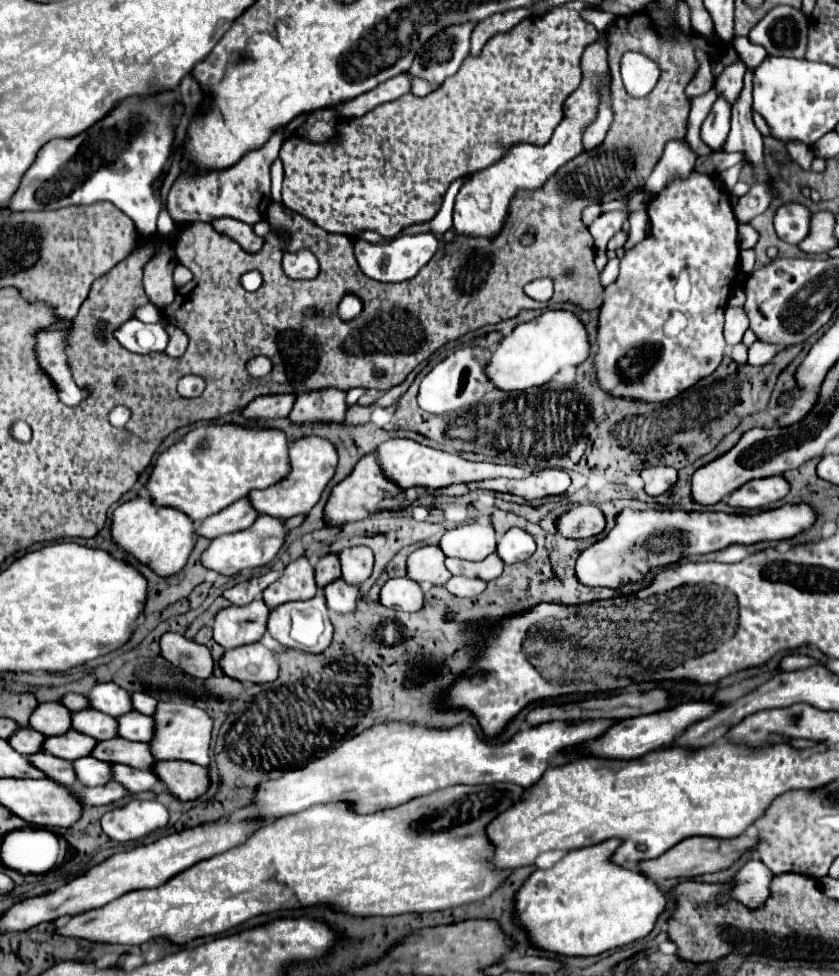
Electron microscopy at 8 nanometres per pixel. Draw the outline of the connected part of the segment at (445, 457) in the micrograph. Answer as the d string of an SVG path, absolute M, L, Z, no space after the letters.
M395 438L395 440L387 440L381 446L377 446L377 456L379 456L379 464L385 472L387 478L395 480L401 488L411 488L411 486L431 486L431 488L441 488L453 482L475 482L475 480L483 480L483 478L497 478L497 476L505 476L505 478L523 478L525 470L515 466L515 464L493 464L493 462L473 462L473 460L465 460L459 454L451 454L451 452L443 452L431 446L423 446L415 440L409 438Z

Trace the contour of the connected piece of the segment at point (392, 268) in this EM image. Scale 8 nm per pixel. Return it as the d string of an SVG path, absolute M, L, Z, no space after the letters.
M419 234L419 236L403 236L389 244L369 244L363 240L355 242L355 256L361 266L361 270L379 282L403 282L415 278L415 274L433 258L437 252L437 240L431 234Z

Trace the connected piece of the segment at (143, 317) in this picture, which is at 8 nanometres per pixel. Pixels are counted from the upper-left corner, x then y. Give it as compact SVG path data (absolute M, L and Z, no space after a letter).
M147 304L138 308L135 311L134 318L144 323L156 323L161 320L160 312L153 304Z

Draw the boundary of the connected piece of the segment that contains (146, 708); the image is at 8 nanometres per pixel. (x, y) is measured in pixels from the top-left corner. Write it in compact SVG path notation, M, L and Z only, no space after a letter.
M135 692L131 698L133 698L133 708L135 710L139 710L141 714L147 714L147 716L155 714L157 700L151 694L147 694L147 692Z

